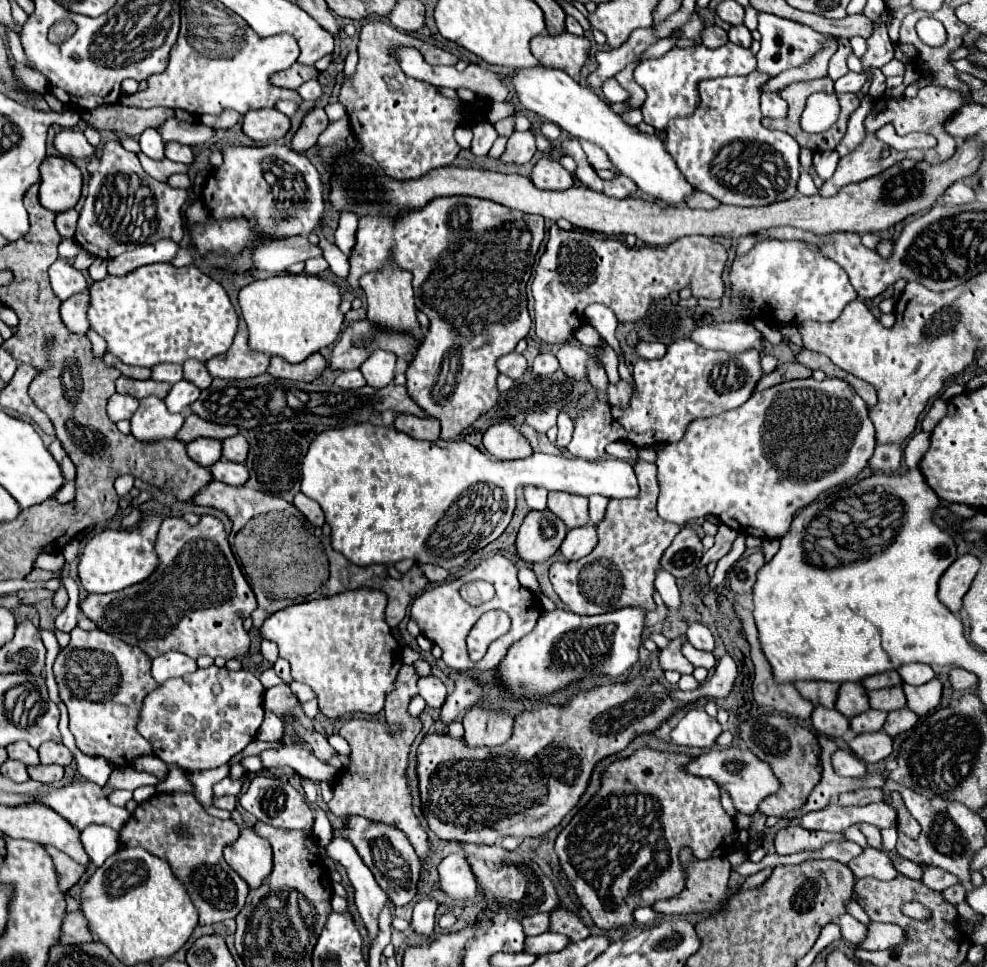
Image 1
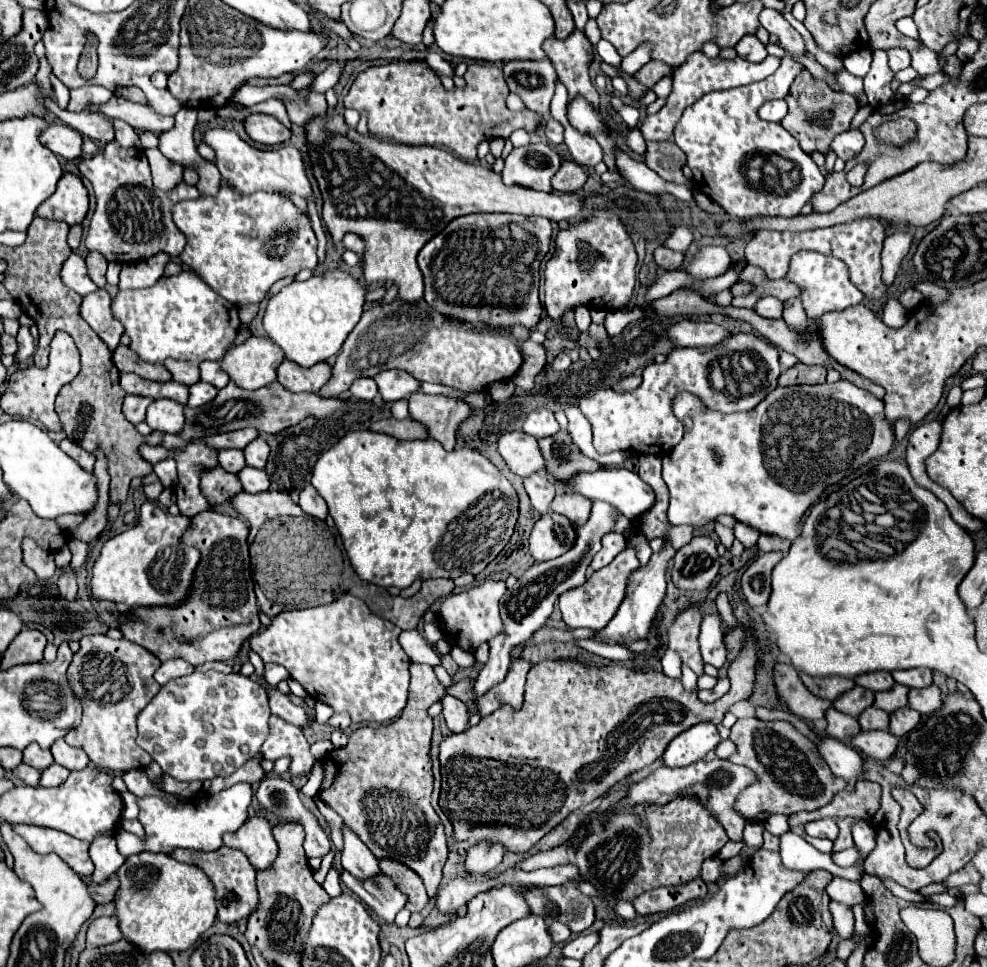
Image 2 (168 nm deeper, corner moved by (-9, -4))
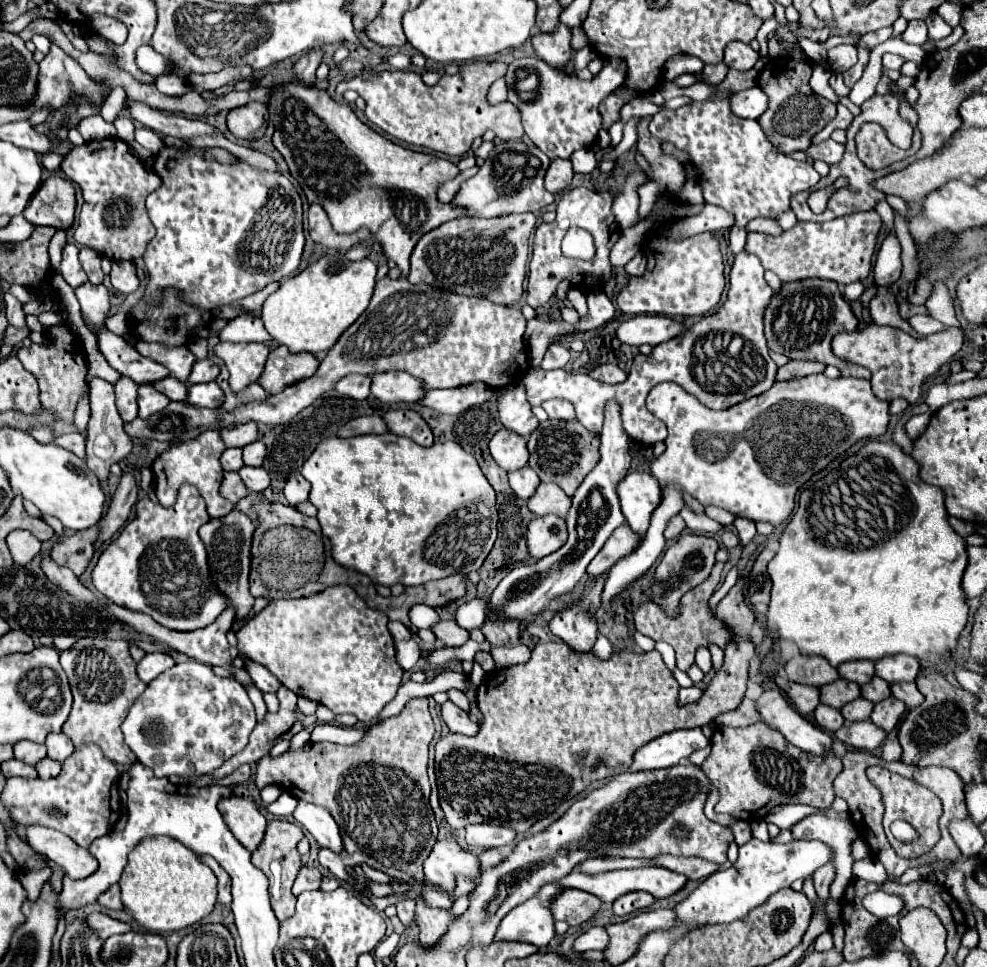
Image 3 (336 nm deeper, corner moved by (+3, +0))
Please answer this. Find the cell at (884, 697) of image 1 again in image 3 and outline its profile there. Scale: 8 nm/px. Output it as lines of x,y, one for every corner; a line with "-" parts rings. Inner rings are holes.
874,676
872,682
868,682
868,684
864,684
860,688
860,692
862,692
862,698
866,698
866,700
870,700
870,702
876,704
876,702
880,702
880,700
884,700
884,698
890,696
890,684
884,682
882,678

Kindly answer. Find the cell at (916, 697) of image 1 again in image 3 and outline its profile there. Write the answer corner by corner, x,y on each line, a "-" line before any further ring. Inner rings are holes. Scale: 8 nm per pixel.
914,682
892,684
890,690
892,690
892,696
896,696
898,700
902,700
908,708
914,708
914,706
918,706
920,702
924,702
924,696
920,694
920,690
916,688

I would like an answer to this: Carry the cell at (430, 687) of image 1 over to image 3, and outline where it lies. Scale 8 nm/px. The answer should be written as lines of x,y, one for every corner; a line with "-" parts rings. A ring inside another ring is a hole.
450,700
442,706
442,720
450,728
450,732
458,732
464,736
476,736
480,730
478,724
472,722
468,718
468,714
464,710
460,710
456,704
452,704

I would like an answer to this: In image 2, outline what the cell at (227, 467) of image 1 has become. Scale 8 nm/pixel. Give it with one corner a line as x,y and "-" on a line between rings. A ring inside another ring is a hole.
246,466
246,468
240,470
236,476
240,478
242,488
244,488
246,492
252,492
252,494
264,492
264,490
268,490
268,486
270,486
270,480
268,480
266,472
264,472
264,470
258,470
258,468

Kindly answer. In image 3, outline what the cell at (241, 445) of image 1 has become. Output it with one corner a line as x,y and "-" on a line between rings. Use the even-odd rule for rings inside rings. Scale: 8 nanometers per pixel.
262,440
252,442
252,444
244,446
242,450
244,450
244,464
246,466
262,466
262,462
266,458
266,444

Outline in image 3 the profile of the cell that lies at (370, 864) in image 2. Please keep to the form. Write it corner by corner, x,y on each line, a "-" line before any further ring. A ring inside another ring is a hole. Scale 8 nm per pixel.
298,800
296,810
292,812
294,820
304,826
322,848
330,848
334,852
342,852
342,838
340,838
340,830
332,818
332,814
328,814
328,810
316,806
316,804
308,804
304,800

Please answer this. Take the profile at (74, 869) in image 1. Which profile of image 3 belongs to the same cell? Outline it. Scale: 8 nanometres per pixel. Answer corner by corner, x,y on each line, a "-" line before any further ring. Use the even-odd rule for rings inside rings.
114,884
110,890
106,890
106,892
98,898
98,902
100,902
102,906
106,906
106,908
122,910
124,906
122,906
122,902
120,902
120,886
118,886
118,884

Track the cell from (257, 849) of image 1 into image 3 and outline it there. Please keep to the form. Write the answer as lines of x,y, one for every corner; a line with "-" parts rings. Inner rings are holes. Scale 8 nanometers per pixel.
234,794
226,796
218,802
218,810
224,816
230,832
240,840
244,848
252,852
256,846
260,846
266,830
266,818
252,798
240,798

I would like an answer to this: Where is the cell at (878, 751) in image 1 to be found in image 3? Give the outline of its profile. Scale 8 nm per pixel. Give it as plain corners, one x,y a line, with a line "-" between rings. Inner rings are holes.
864,720
864,722
844,724
836,732
836,738
846,746
852,746
858,750
874,750
886,740
886,732
880,730
876,724
872,724
870,720

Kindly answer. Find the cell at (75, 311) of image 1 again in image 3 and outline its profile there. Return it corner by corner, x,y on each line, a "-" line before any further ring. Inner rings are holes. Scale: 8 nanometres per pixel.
86,282
86,284
76,288
76,296
80,300
82,316
86,320
86,326
90,330
96,330
96,328
104,326
104,320
106,320
108,310
110,310
108,290
102,284
94,286
94,284

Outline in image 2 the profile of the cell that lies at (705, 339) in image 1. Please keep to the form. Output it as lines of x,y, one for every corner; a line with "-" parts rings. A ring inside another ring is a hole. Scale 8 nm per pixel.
682,320
666,330
666,336
676,346
716,346
730,338
730,332
714,322
692,322

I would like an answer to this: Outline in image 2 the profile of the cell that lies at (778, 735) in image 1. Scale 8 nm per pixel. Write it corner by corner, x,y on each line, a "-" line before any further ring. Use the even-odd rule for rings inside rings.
742,718
736,720
736,724
732,726
732,734
730,740
736,742
736,754
730,756
730,760
734,764
744,764
748,768
752,768
758,774
758,782
750,788
746,788
738,800
736,800
736,810
746,818
746,820
756,820
756,822
766,822
772,814
784,814
790,816
794,812
800,810
816,810
822,808
824,804
828,804
832,800
832,796
842,790
846,786
846,782
838,776
834,776
828,768
828,764
824,762
824,758
820,758
820,752
816,748
816,744
812,740
808,740
806,736
802,736
790,722
784,720
774,720
774,722
766,722
760,718

